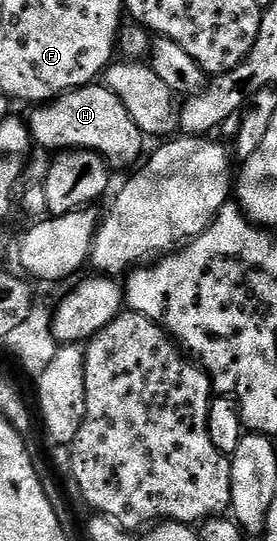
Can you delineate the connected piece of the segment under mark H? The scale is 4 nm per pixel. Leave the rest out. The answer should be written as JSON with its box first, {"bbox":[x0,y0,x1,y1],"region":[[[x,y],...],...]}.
{"bbox":[28,83,144,167],"region":[[[95,83],[70,93],[61,93],[56,100],[37,106],[33,112],[28,117],[30,135],[37,144],[38,141],[42,144],[39,146],[43,150],[91,149],[101,153],[114,167],[130,165],[143,156],[144,134],[136,127],[128,107],[124,107],[124,103],[120,103],[120,99],[105,84]]]}

